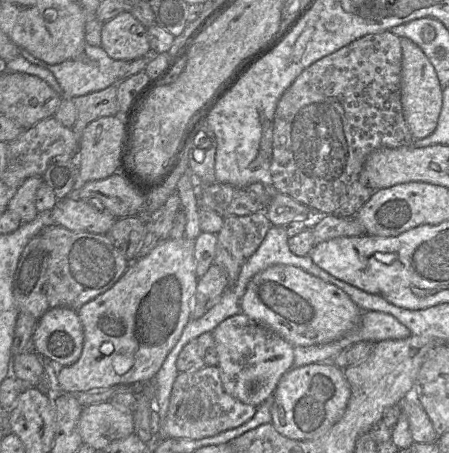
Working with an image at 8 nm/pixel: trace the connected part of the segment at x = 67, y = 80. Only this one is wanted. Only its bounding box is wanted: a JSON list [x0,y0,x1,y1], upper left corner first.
[20,44,129,99]

